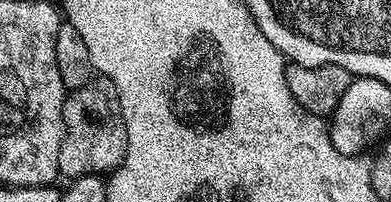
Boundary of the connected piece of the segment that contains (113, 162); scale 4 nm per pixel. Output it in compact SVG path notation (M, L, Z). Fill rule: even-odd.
M93 81L77 91L67 92L64 101L64 140L58 153L60 175L66 177L65 180L71 181L83 175L103 176L115 171L124 162L127 144L120 96L111 83Z

